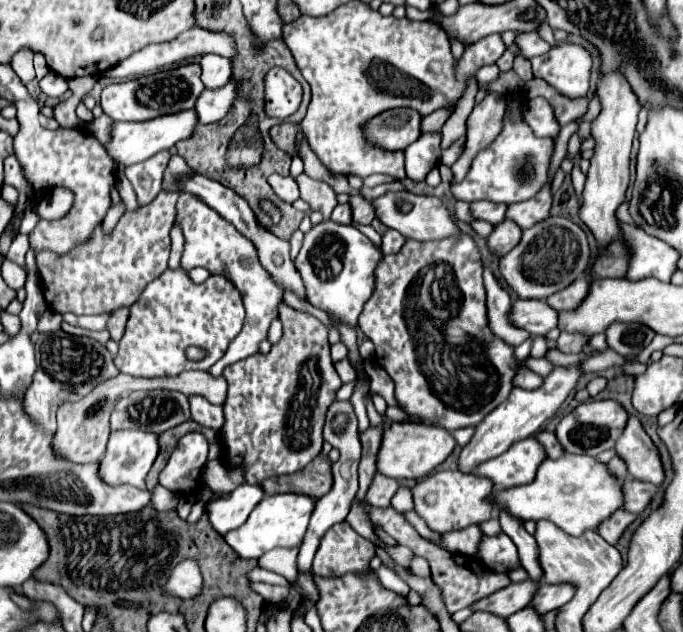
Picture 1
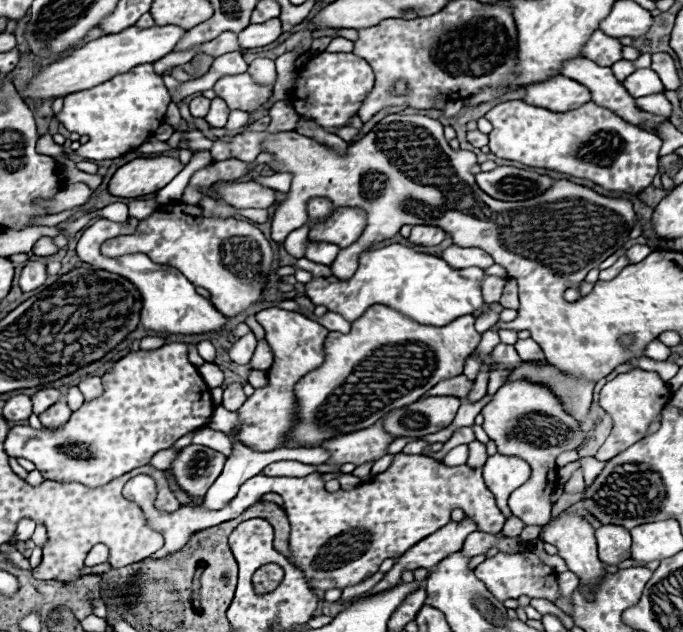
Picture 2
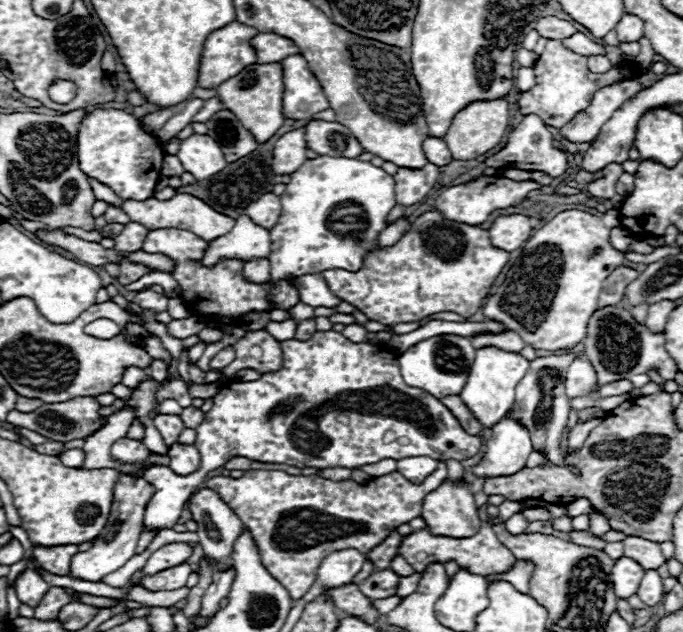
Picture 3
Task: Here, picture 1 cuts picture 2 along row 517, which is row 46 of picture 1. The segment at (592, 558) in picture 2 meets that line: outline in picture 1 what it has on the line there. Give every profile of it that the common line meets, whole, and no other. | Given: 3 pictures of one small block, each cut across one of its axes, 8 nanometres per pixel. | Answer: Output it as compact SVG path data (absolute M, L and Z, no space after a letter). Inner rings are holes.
M562 42L530 62L534 76L546 80L558 94L566 98L584 98L588 94L592 58L582 46Z

